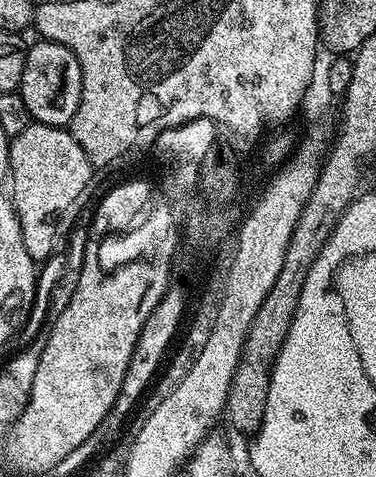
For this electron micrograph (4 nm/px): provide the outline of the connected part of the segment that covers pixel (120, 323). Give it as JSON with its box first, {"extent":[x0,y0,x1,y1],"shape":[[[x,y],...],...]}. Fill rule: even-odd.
{"extent":[16,258,170,461],"shape":[[[82,258],[82,272],[78,276],[78,288],[62,316],[54,320],[50,340],[42,348],[42,360],[38,360],[38,373],[34,376],[34,388],[30,400],[19,421],[16,422],[20,438],[20,450],[26,452],[31,461],[44,461],[62,452],[74,452],[74,448],[102,424],[110,412],[114,400],[118,400],[122,380],[126,380],[126,368],[134,356],[138,336],[162,296],[170,288],[170,274],[164,270],[147,268],[145,264],[120,270],[119,276],[104,278],[101,270],[96,270],[97,258]]]}

